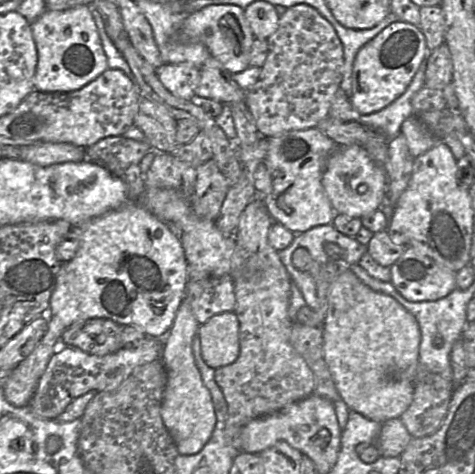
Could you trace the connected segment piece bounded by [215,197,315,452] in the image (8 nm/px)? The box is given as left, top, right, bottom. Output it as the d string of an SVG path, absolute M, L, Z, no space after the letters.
M254 198L244 209L234 238L236 249L232 257L230 276L235 286L235 313L239 321L240 353L232 364L215 371L215 381L227 402L225 435L235 452L240 452L239 432L252 419L276 412L285 406L304 399L314 392L314 374L290 342L291 322L288 304L291 295L291 278L281 262L278 251L268 241L273 220L261 199Z

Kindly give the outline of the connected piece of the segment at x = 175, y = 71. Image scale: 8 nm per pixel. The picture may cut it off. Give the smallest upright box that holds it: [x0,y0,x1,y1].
[156,63,200,100]

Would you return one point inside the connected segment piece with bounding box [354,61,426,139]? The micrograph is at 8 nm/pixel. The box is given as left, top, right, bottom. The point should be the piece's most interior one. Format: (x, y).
(388, 120)

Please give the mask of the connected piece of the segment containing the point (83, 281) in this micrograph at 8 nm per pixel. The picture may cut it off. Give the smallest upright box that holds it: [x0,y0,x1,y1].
[3,164,187,407]

